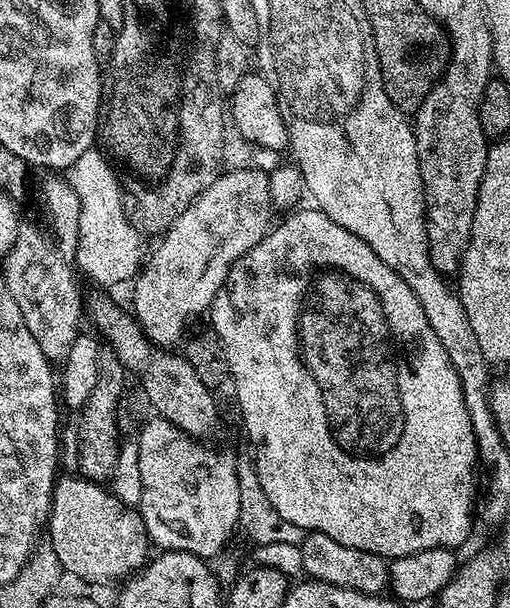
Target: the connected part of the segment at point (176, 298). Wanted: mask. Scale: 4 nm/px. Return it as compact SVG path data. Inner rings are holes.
M238 169L223 172L212 185L190 203L184 213L177 216L163 234L158 249L135 278L134 309L132 313L145 335L159 347L171 348L182 333L186 319L207 312L214 302L236 260L246 255L269 232L270 211L273 204L269 195L267 172L256 169Z

